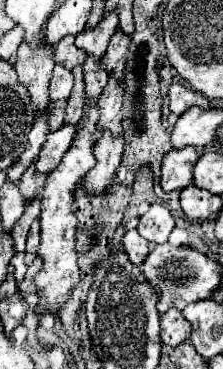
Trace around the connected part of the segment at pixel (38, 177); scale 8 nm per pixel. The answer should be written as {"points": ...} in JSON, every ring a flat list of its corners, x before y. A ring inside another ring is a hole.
{"points":[[34,164,24,172,22,182,20,182,18,188,20,188,20,192,24,194,26,204,30,204,30,202,36,198,36,192,44,188,46,178,48,178,48,174,36,174,36,172,34,172]]}

